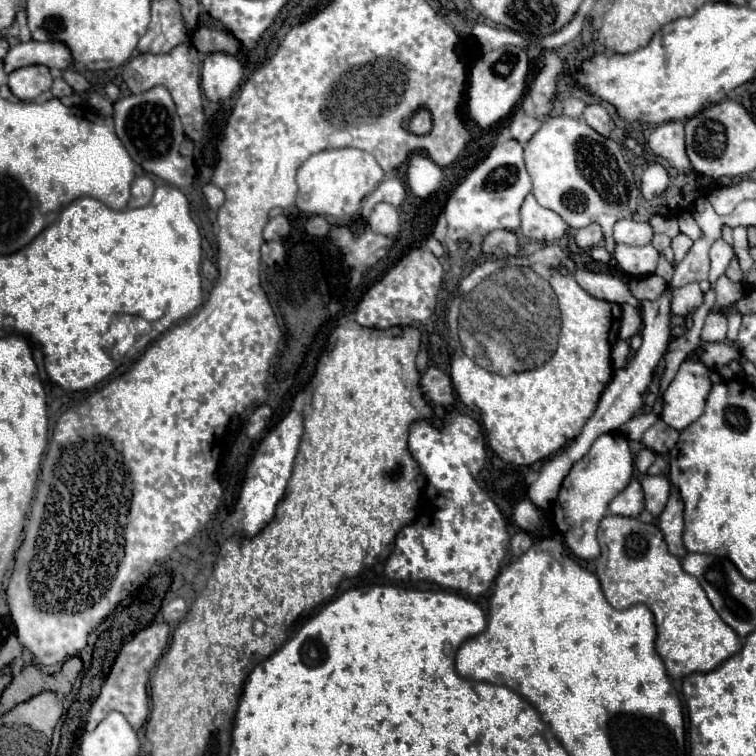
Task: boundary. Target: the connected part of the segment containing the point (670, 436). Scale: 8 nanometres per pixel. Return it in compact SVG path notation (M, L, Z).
M657 420L641 438L641 444L649 450L653 450L655 454L663 454L663 452L669 452L675 442L679 438L679 432L677 430L669 430L669 426L663 422L663 420Z

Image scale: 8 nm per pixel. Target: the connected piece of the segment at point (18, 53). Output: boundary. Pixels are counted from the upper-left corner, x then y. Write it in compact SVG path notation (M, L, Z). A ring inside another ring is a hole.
M19 42L15 44L7 56L3 58L3 68L7 74L11 74L17 68L31 66L31 64L43 64L47 68L67 68L71 64L71 52L61 42Z

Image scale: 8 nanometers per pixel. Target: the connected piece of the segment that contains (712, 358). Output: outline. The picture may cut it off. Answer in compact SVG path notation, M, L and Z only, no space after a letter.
M703 342L703 344L699 344L695 358L701 360L701 364L705 364L707 368L717 368L717 366L729 364L731 360L737 360L739 352L735 348L731 348L729 344L723 344L723 342L717 342L717 344Z

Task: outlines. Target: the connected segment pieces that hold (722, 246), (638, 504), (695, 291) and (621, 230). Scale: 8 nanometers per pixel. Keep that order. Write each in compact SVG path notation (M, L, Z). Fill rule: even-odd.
M717 240L713 246L711 246L711 272L709 272L709 282L711 286L715 284L715 280L725 274L727 266L729 266L729 260L733 256L733 248L725 242L725 240Z
M631 480L629 486L623 492L619 492L609 504L611 514L629 516L629 518L639 518L641 510L643 510L643 490L637 480Z
M691 282L691 284L675 290L671 310L677 316L691 316L701 304L703 304L703 292L697 282Z
M621 220L613 228L613 240L617 244L629 244L629 246L645 246L653 238L653 228L647 222L633 222L633 220Z

